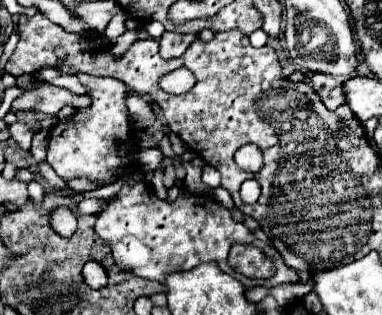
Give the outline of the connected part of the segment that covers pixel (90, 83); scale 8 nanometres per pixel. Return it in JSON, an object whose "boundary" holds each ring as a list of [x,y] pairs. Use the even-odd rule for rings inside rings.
{"boundary":[[[77,74],[81,84],[91,88],[89,96],[93,104],[89,108],[77,110],[69,120],[59,122],[51,130],[47,164],[61,176],[63,180],[73,178],[91,178],[95,182],[117,182],[127,176],[131,166],[129,148],[133,148],[133,140],[129,134],[129,116],[125,106],[127,86],[115,78],[101,78],[89,74]]]}

